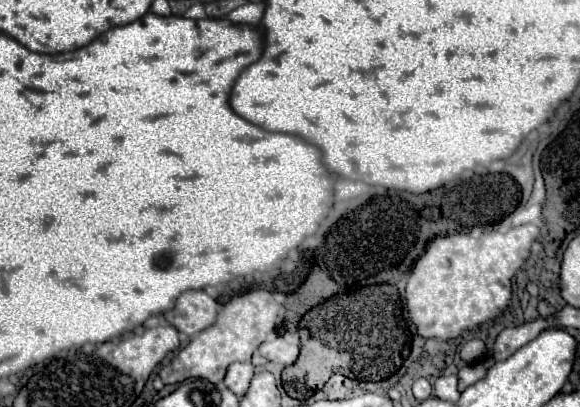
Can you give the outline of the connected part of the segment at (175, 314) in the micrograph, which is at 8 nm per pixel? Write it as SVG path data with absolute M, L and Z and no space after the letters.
M187 290L175 300L173 310L163 312L163 318L179 332L193 336L215 322L217 306L219 304L203 290Z

